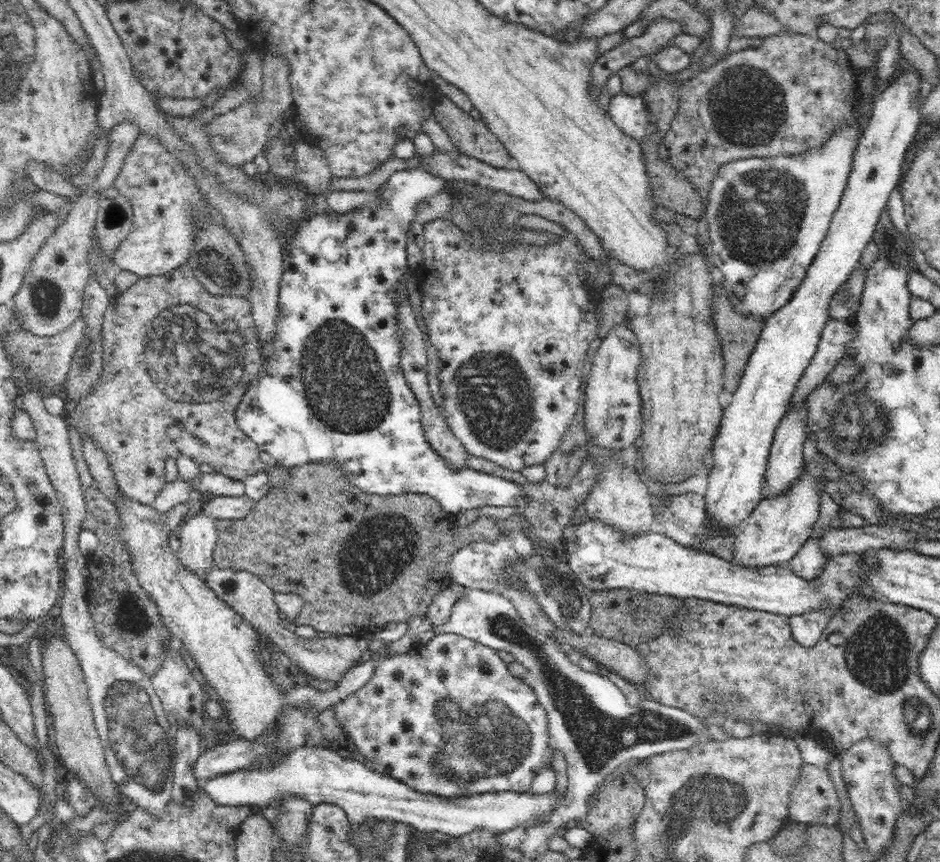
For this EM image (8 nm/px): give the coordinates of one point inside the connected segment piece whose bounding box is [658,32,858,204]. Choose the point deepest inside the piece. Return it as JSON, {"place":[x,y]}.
{"place":[787,97]}

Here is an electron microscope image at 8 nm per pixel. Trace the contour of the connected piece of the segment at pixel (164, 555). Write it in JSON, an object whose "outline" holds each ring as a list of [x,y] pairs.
{"outline":[[[120,494],[116,506],[120,520],[118,540],[122,540],[122,544],[130,552],[132,572],[136,574],[140,586],[156,600],[162,622],[174,634],[176,644],[184,644],[190,650],[200,672],[208,680],[208,688],[216,688],[220,692],[222,702],[228,706],[226,716],[230,716],[230,722],[234,724],[234,730],[236,734],[240,734],[240,738],[254,740],[266,730],[272,730],[282,708],[286,706],[318,706],[324,712],[328,706],[342,702],[372,680],[378,668],[378,658],[362,662],[360,666],[348,670],[338,688],[332,692],[320,692],[310,686],[296,686],[288,692],[280,692],[278,686],[274,686],[270,676],[264,672],[262,662],[258,662],[260,654],[264,652],[260,648],[262,636],[254,632],[252,626],[230,608],[230,604],[220,600],[200,574],[194,574],[188,566],[182,566],[178,554],[172,552],[168,542],[188,514],[186,506],[188,502],[178,504],[168,512],[158,512],[154,506],[140,504]]]}

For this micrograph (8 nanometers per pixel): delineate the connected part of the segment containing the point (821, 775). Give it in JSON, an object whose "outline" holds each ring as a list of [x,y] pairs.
{"outline":[[[804,764],[802,774],[790,794],[790,822],[838,826],[842,804],[826,768]]]}

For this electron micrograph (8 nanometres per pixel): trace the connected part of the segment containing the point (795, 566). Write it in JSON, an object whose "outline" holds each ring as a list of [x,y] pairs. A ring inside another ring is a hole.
{"outline":[[[812,536],[804,546],[802,550],[788,562],[790,568],[802,576],[804,580],[812,580],[816,576],[820,576],[824,572],[824,566],[828,562],[828,556],[820,550],[820,540],[818,536]]]}

